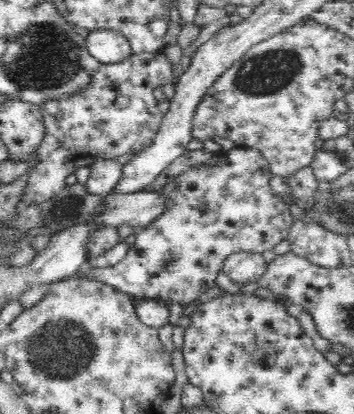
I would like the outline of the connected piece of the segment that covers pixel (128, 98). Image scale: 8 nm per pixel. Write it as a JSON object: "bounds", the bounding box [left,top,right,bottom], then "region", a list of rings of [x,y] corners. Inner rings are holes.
{"bounds":[21,50,183,207],"region":[[[164,50],[154,52],[139,52],[118,63],[100,63],[91,74],[89,82],[79,88],[77,92],[65,96],[53,96],[43,100],[39,105],[43,124],[41,142],[25,156],[22,162],[33,162],[35,166],[28,169],[27,184],[22,190],[21,207],[37,205],[49,200],[67,184],[67,176],[73,174],[81,166],[91,166],[98,160],[105,160],[123,156],[123,154],[138,153],[153,144],[155,135],[160,129],[164,113],[159,107],[159,100],[155,99],[155,88],[164,84],[176,85],[183,74],[180,63],[173,64],[164,54]]]}

